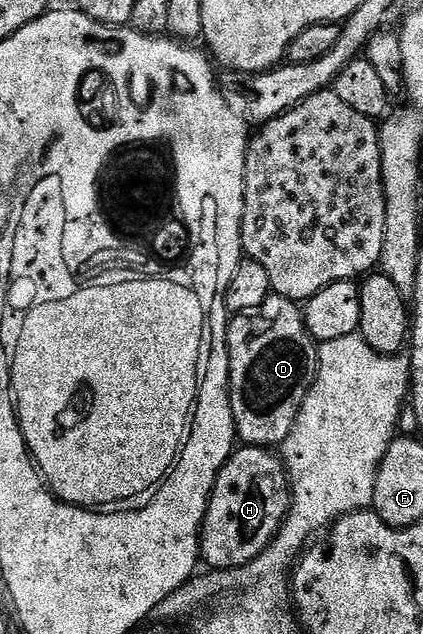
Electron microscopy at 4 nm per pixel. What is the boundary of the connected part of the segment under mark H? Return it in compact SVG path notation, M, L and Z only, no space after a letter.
M250 445L240 446L231 452L227 459L227 463L221 469L221 473L217 477L217 481L211 490L211 496L207 502L207 512L203 518L203 527L199 531L199 554L204 564L208 563L208 568L217 571L231 571L235 567L243 567L246 563L253 562L257 556L264 551L270 543L275 540L275 534L281 529L281 525L287 519L287 513L291 510L291 481L287 474L287 468L284 467L282 458L274 450L265 447L253 447Z

